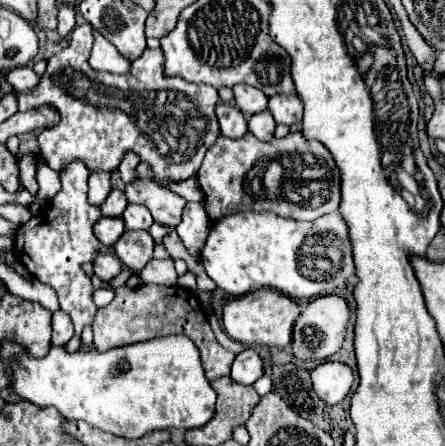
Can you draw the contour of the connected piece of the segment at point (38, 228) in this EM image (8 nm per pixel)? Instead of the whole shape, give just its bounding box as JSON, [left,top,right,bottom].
[14,160,112,334]

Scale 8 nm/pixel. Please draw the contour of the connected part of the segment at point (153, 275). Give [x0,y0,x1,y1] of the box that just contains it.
[140,258,178,286]

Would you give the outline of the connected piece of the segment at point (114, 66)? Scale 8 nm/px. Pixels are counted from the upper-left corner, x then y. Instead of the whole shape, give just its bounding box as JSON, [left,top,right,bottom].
[90,32,130,72]

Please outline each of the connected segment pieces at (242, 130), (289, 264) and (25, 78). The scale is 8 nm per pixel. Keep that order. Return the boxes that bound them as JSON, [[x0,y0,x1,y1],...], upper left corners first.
[[216,102,248,138],[202,212,354,298],[6,66,40,92]]

